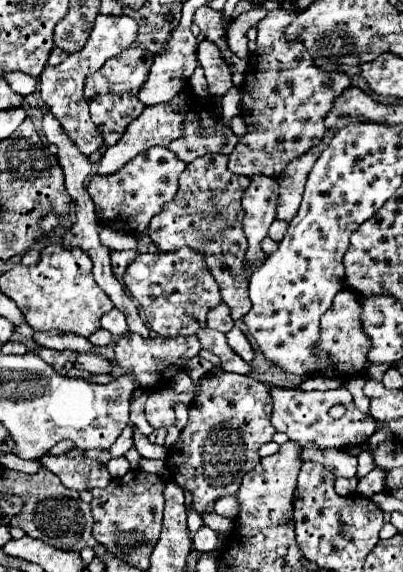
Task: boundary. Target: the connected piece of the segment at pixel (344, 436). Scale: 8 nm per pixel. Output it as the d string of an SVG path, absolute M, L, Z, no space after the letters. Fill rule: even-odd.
M270 387L272 399L274 399L274 411L272 411L272 425L276 431L282 431L290 437L290 441L298 443L300 447L314 443L318 449L348 449L352 445L362 445L370 439L370 435L376 431L376 419L370 415L362 415L352 395L346 387L338 387L332 391L300 391L300 389L284 389L284 387ZM336 403L346 405L346 415L342 419L332 419L328 415L328 409Z

